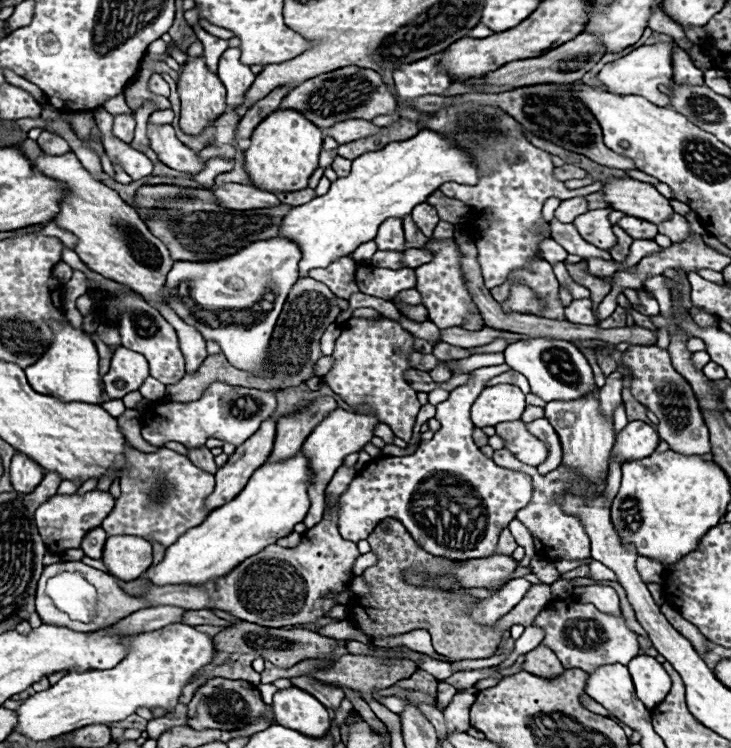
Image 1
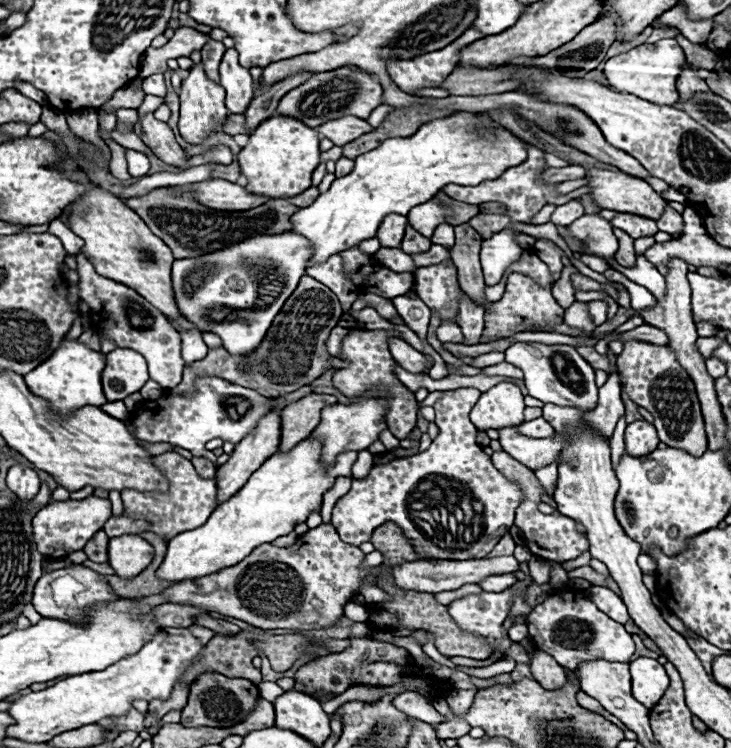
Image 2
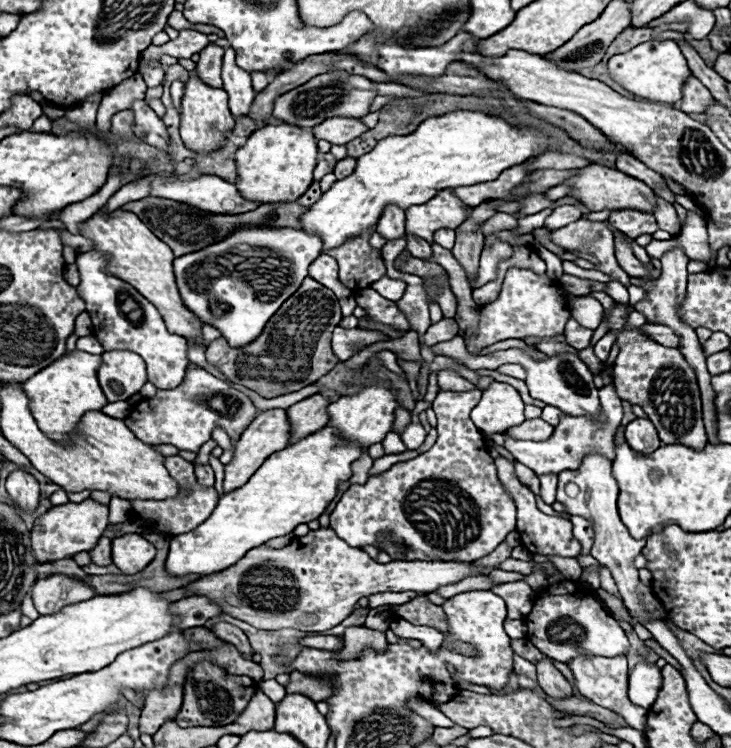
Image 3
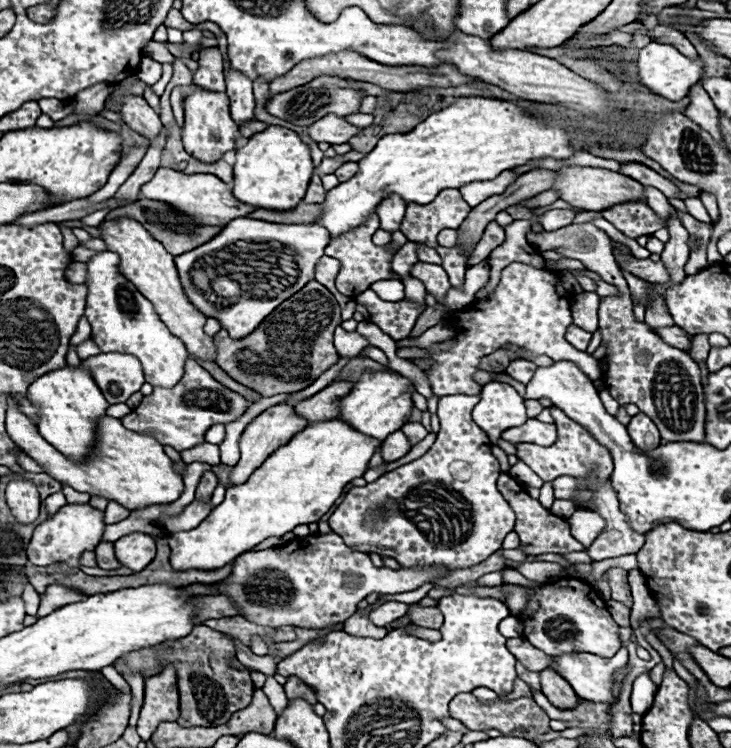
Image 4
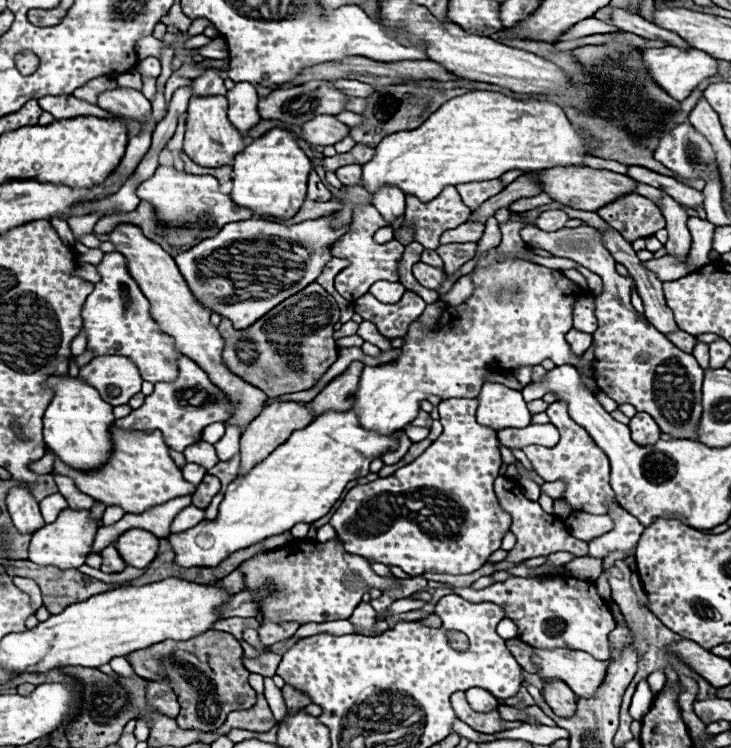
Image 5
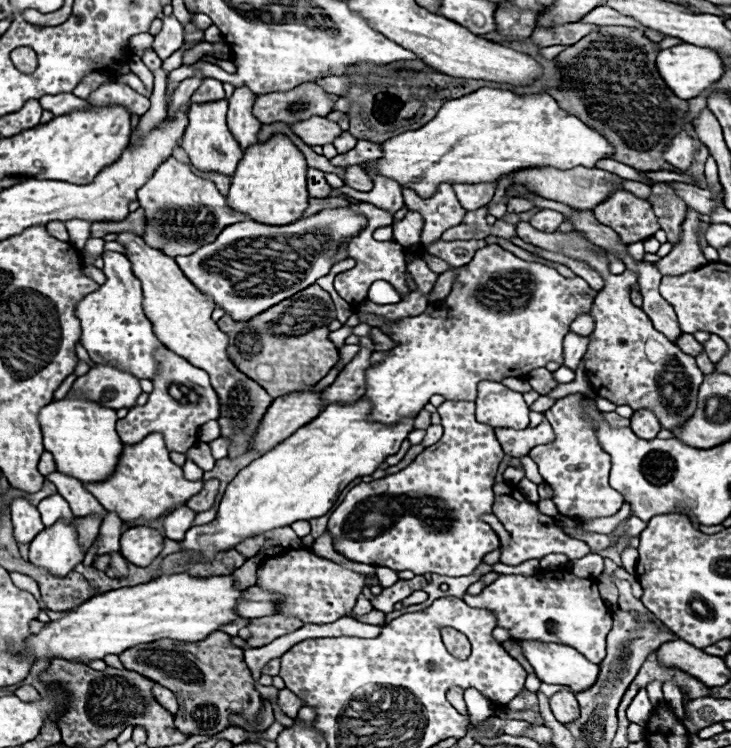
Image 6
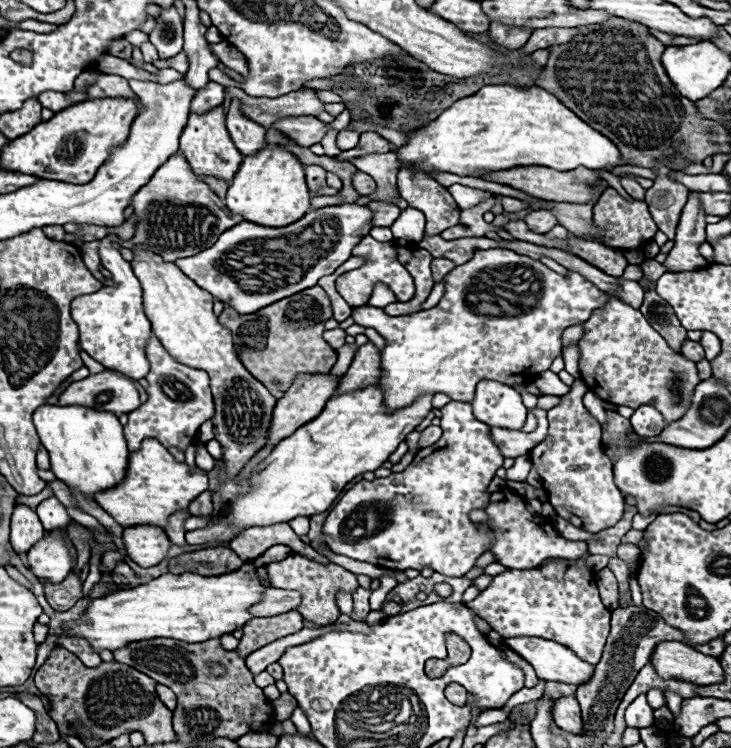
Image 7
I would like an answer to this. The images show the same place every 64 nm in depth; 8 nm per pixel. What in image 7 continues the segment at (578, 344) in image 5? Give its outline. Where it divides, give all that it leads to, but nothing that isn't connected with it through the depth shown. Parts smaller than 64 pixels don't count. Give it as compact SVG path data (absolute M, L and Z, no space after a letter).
M578 342L570 344L568 348L564 348L562 358L564 358L564 364L566 364L564 370L568 370L574 378L578 378L580 376L580 372L578 372L578 360L580 360L580 346L578 346Z

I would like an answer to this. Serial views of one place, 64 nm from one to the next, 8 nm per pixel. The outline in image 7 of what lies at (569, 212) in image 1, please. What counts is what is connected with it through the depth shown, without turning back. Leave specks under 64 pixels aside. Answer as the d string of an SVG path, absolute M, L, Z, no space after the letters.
M534 210L534 212L530 212L530 214L524 218L524 222L528 224L530 230L542 232L542 234L548 232L548 230L552 230L552 228L558 224L556 216L554 216L550 210Z

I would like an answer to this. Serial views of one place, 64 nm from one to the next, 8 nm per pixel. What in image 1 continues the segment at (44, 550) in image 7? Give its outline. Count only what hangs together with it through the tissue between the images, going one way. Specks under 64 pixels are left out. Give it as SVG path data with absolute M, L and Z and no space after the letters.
M92 490L86 494L54 494L46 502L36 508L36 526L46 548L54 554L62 554L68 548L80 548L80 538L96 526L112 512L114 496L110 492Z

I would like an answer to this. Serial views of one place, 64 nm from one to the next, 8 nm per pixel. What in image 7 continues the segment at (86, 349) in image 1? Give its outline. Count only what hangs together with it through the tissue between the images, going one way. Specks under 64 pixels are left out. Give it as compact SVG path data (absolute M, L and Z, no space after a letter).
M44 404L34 412L34 424L44 448L50 452L52 472L58 480L94 496L96 490L114 486L124 478L128 448L120 422L112 412L102 412L88 406L52 406Z

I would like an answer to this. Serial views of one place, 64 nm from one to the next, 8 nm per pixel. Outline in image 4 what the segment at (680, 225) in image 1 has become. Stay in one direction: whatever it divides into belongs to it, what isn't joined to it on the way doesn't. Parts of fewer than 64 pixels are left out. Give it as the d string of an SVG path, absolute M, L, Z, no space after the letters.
M646 188L646 194L648 194L648 206L662 218L664 226L668 226L668 218L672 214L672 206L668 204L666 196L660 190L656 190L656 188Z

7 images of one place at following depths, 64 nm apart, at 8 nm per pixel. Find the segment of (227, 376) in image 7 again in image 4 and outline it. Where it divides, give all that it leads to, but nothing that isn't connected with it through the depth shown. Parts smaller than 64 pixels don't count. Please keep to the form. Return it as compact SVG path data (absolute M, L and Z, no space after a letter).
M134 218L106 220L98 226L98 232L106 244L106 250L116 252L120 256L120 274L128 278L140 290L140 294L144 294L144 298L154 304L156 312L160 314L160 320L168 326L168 330L186 344L192 356L214 360L214 340L202 330L206 318L188 302L188 298L184 298L184 292L180 290L180 278L176 278L174 256L156 238L152 238L152 234Z

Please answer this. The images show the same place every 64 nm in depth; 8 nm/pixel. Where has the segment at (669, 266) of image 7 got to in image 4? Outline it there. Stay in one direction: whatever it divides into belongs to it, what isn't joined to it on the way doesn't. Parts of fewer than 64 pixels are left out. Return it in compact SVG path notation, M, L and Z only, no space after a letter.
M616 252L616 260L620 268L626 272L632 272L634 276L648 280L648 282L664 282L668 280L668 272L662 262L652 262L652 260L636 260L636 258L624 258L620 252Z

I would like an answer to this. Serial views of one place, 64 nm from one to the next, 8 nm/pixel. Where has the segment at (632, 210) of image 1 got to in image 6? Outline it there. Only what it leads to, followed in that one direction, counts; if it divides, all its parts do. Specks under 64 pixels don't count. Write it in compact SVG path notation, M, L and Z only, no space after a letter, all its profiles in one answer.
M576 166L576 170L560 170L560 168L524 168L514 172L514 182L526 184L532 192L536 192L542 198L554 200L554 202L562 202L566 206L572 206L576 210L592 210L596 208L600 202L604 202L608 198L608 194L622 190L622 178L600 170L600 168L584 168L584 166Z

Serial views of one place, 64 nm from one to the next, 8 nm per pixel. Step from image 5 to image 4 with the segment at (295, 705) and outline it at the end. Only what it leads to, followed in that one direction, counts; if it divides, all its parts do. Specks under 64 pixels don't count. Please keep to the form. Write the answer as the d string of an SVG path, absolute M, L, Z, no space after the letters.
M288 678L288 682L284 684L284 690L286 690L288 698L304 698L304 700L308 700L312 704L318 702L316 692L310 686L306 686L302 680L298 680L298 678Z

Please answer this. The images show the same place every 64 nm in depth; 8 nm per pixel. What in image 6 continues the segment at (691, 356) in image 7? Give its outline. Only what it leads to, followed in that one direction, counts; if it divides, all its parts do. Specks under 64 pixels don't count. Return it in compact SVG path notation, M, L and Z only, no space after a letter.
M680 334L676 338L676 346L680 346L680 350L684 350L690 356L698 356L702 352L702 344L696 342L692 334Z

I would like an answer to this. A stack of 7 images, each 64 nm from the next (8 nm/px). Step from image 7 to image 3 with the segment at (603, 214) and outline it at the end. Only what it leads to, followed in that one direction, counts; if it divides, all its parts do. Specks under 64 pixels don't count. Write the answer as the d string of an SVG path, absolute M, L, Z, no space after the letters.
M630 210L630 216L614 216L614 220L608 220L616 230L624 232L628 238L638 238L642 234L654 234L658 230L658 224L652 214L644 214L638 210Z

